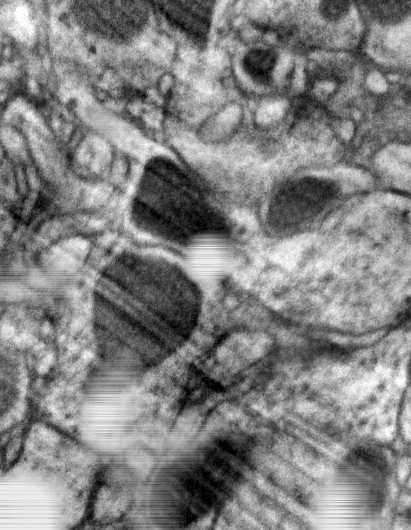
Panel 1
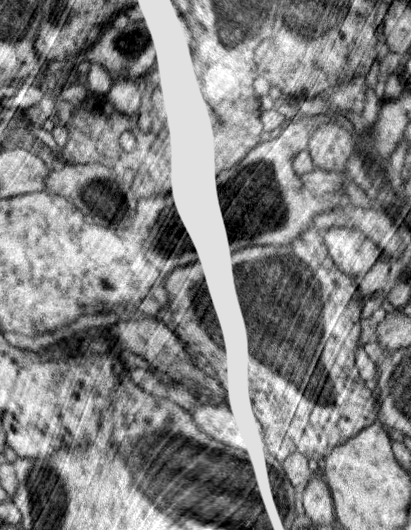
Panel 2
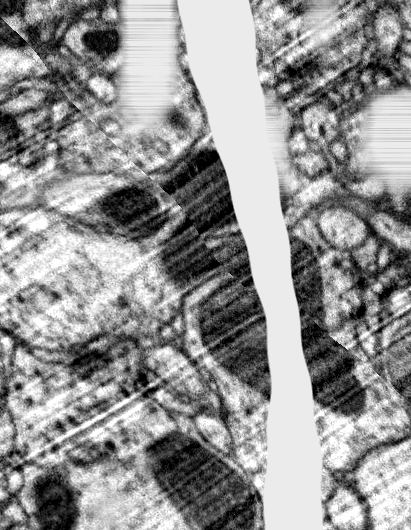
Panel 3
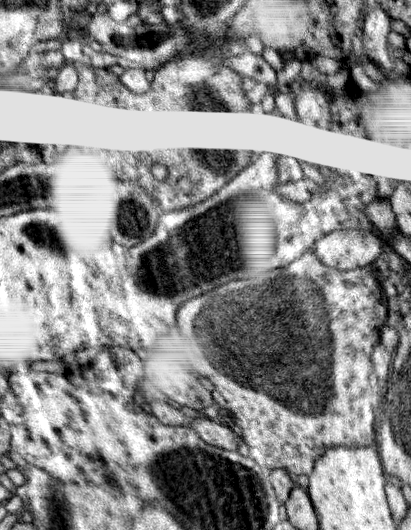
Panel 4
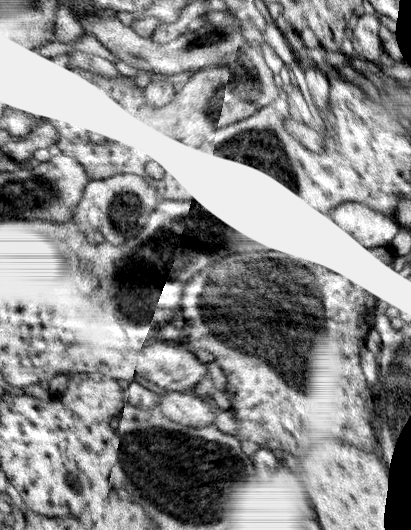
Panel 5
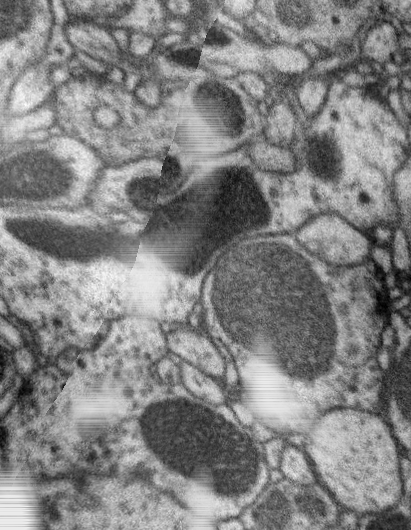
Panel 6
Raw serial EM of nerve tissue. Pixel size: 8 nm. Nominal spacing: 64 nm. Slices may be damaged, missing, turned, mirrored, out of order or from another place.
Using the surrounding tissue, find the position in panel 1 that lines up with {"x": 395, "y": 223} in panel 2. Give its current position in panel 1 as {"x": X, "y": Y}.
{"x": 29, "y": 232}

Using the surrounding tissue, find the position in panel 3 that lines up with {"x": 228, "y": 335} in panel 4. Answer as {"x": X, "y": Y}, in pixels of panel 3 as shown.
{"x": 230, "y": 321}

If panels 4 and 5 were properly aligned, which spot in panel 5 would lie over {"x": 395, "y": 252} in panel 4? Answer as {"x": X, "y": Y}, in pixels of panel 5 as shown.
{"x": 410, "y": 237}

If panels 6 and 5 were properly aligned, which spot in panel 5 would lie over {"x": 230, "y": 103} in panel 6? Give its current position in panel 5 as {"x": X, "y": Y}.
{"x": 250, "y": 68}

